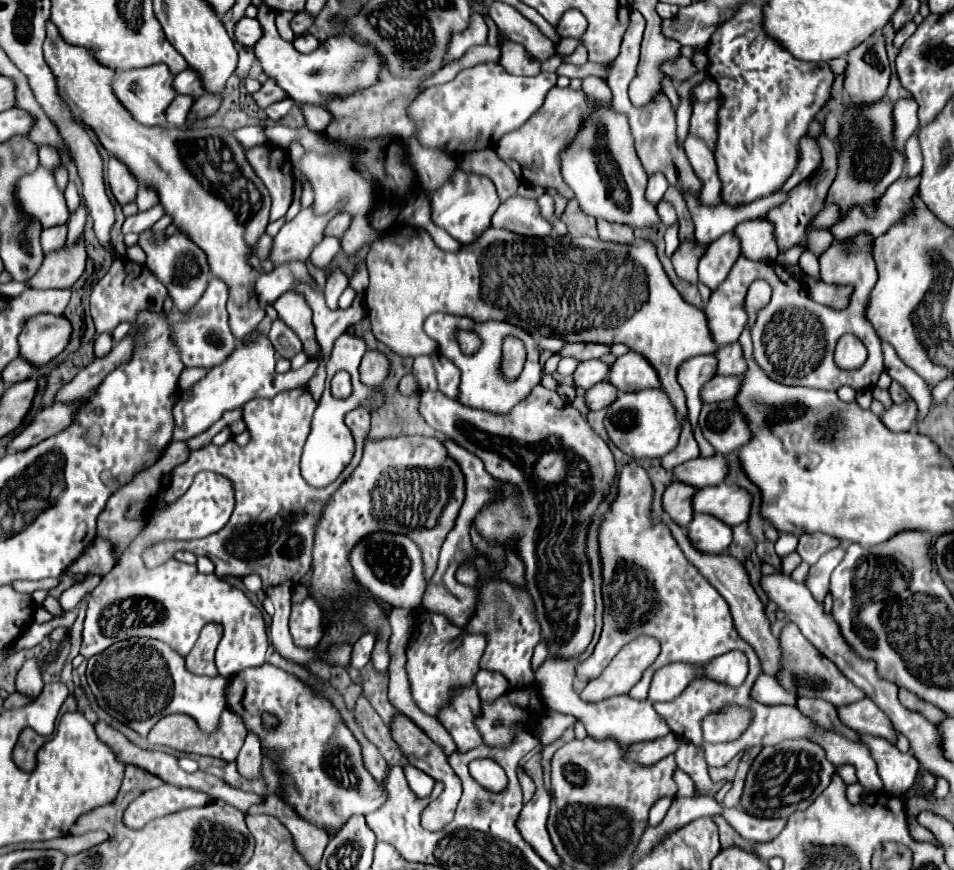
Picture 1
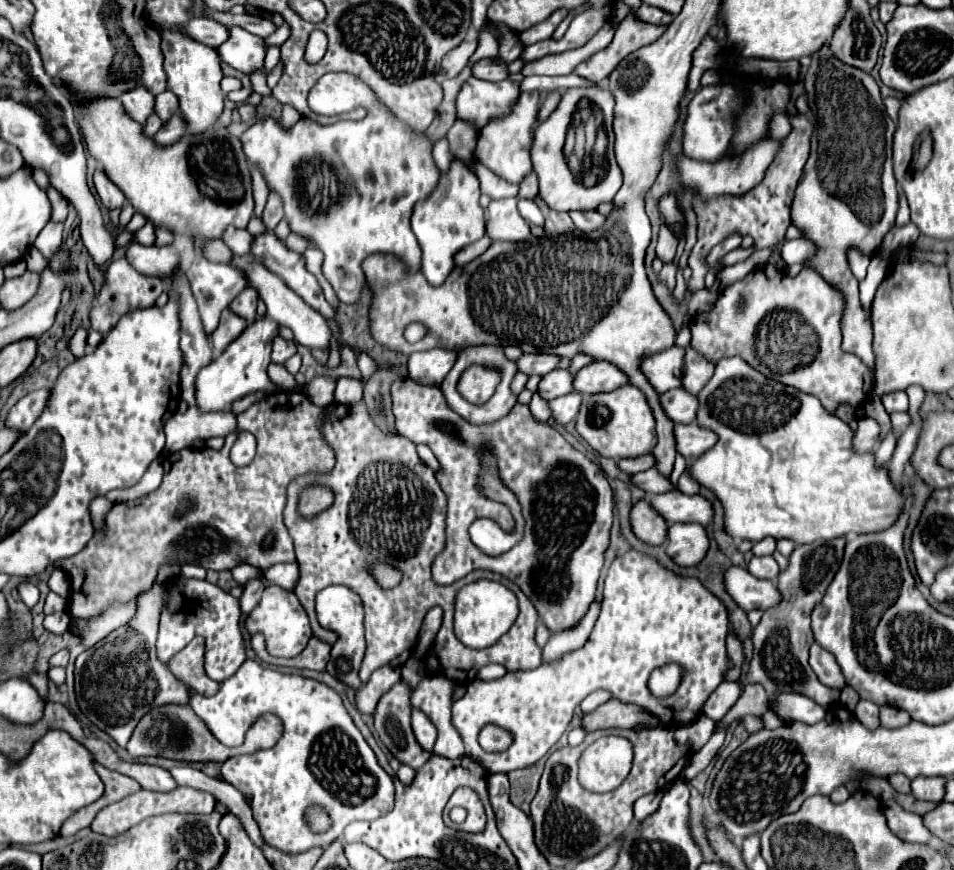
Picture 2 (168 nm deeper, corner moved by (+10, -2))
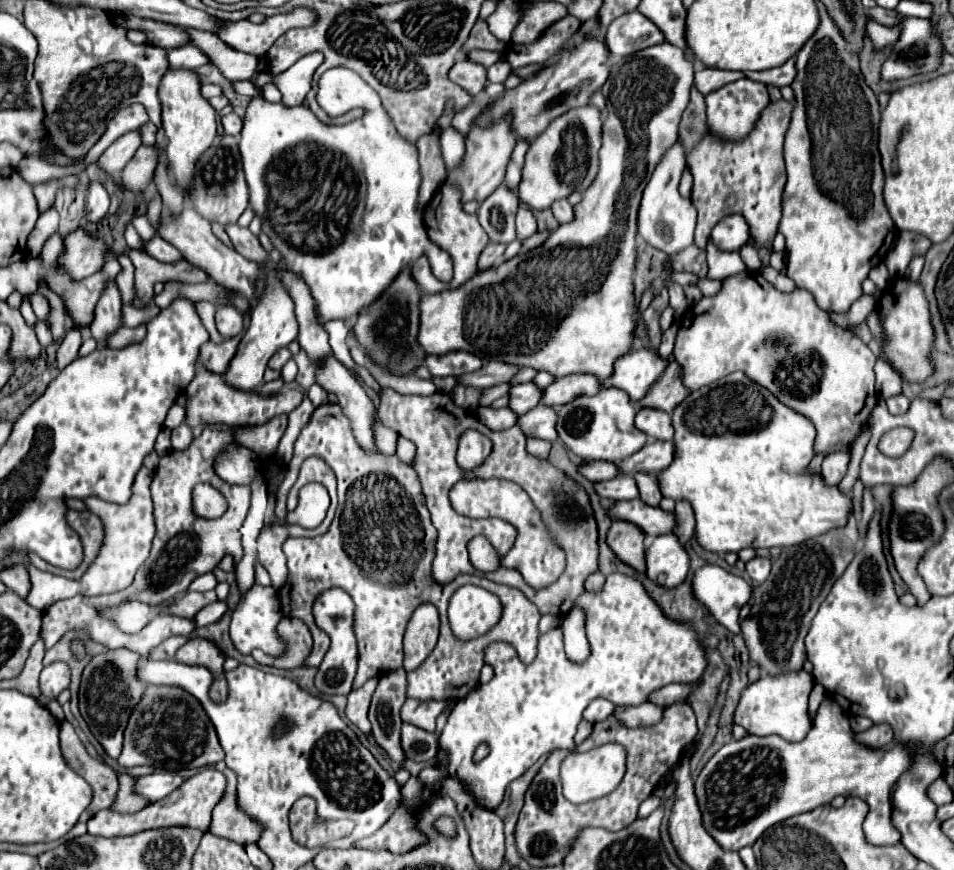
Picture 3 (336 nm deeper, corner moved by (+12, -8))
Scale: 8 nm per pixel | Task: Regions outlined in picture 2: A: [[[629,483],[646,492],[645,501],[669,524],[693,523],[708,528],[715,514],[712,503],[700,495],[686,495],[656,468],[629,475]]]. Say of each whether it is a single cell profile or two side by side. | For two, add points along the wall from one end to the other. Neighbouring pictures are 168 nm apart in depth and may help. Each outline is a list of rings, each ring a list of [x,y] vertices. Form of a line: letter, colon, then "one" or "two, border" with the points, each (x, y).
A: two, border (673, 487), (667, 492), (646, 493)

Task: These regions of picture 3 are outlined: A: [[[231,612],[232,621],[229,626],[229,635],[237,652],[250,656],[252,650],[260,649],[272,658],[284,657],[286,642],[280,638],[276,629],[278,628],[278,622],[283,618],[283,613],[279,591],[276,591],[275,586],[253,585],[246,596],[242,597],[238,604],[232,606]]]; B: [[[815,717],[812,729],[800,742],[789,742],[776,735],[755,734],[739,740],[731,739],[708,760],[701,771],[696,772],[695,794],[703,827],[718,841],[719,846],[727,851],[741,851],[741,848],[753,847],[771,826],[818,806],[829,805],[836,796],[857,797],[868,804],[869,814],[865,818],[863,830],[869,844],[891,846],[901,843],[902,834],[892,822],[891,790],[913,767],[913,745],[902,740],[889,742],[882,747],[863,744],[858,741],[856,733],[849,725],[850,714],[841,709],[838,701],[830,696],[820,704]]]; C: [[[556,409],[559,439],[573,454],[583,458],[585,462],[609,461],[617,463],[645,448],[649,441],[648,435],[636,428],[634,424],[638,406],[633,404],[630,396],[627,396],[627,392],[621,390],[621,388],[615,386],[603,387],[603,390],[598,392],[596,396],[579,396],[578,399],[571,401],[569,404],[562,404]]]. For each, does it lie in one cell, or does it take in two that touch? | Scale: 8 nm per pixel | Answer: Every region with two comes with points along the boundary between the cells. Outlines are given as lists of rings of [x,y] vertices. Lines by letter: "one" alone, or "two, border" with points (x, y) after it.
A: one
B: one
C: one

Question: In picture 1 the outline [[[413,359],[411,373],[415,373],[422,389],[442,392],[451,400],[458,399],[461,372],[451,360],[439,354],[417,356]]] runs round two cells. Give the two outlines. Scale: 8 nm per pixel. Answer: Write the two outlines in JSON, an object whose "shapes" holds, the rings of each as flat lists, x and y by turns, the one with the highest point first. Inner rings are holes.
{"shapes":[[[435,354,433,366,438,381,439,392,445,394,451,400,458,399,460,394,461,372,457,366,442,355]],[[434,355,417,356,413,358,413,367,411,373,415,373,416,378,419,380,422,389,430,389,431,391,439,391,438,381,435,375,433,366]]]}

